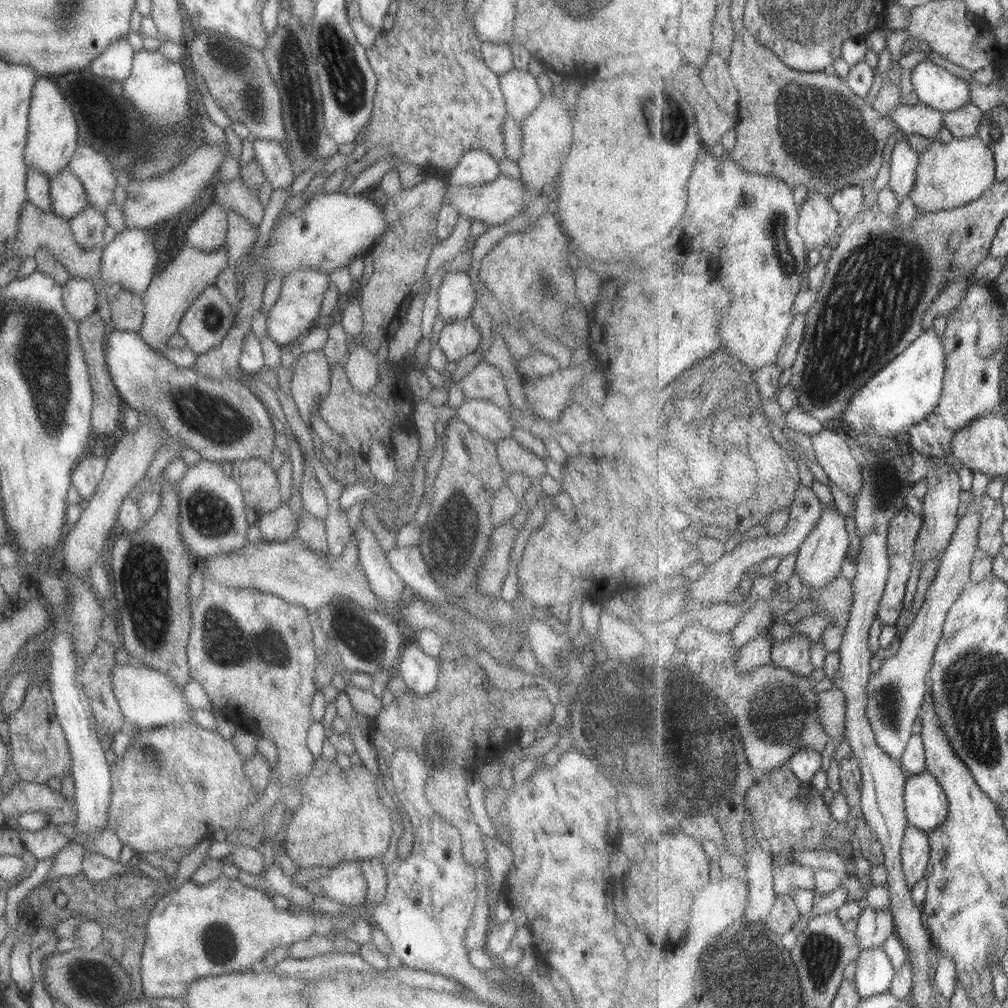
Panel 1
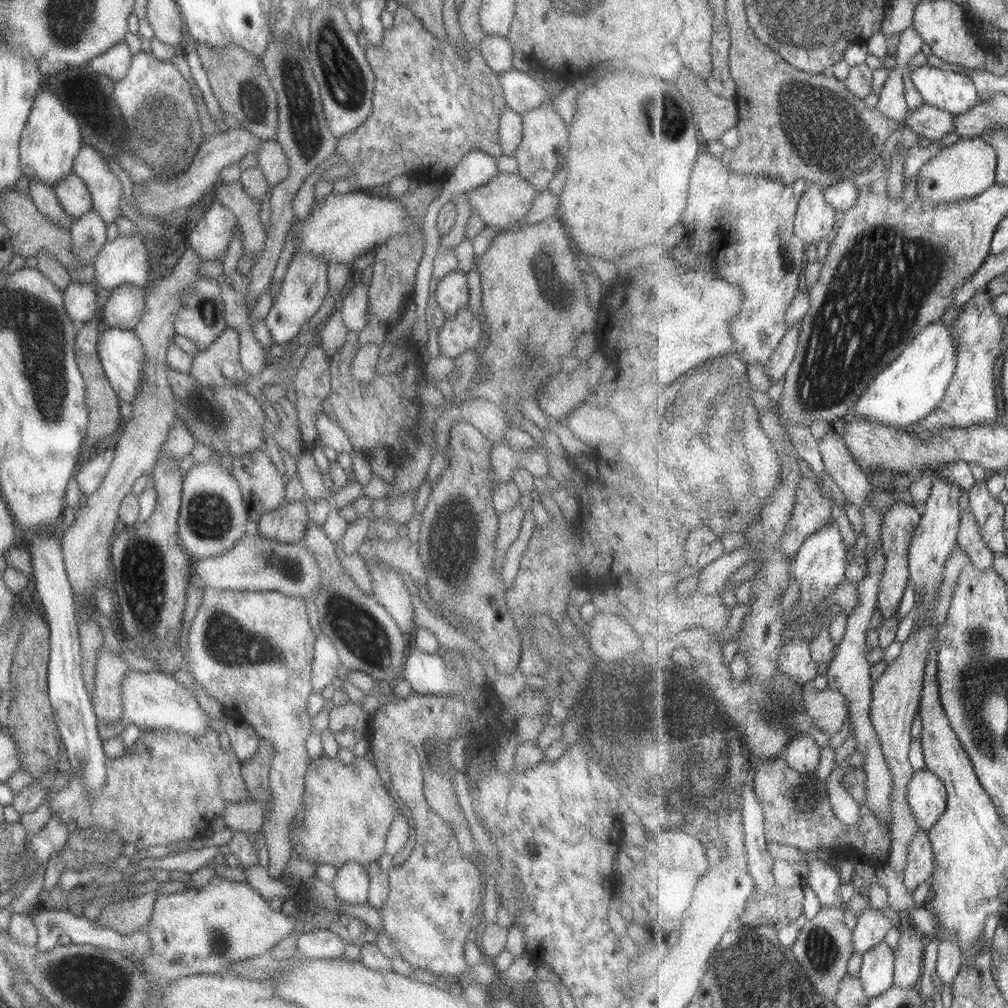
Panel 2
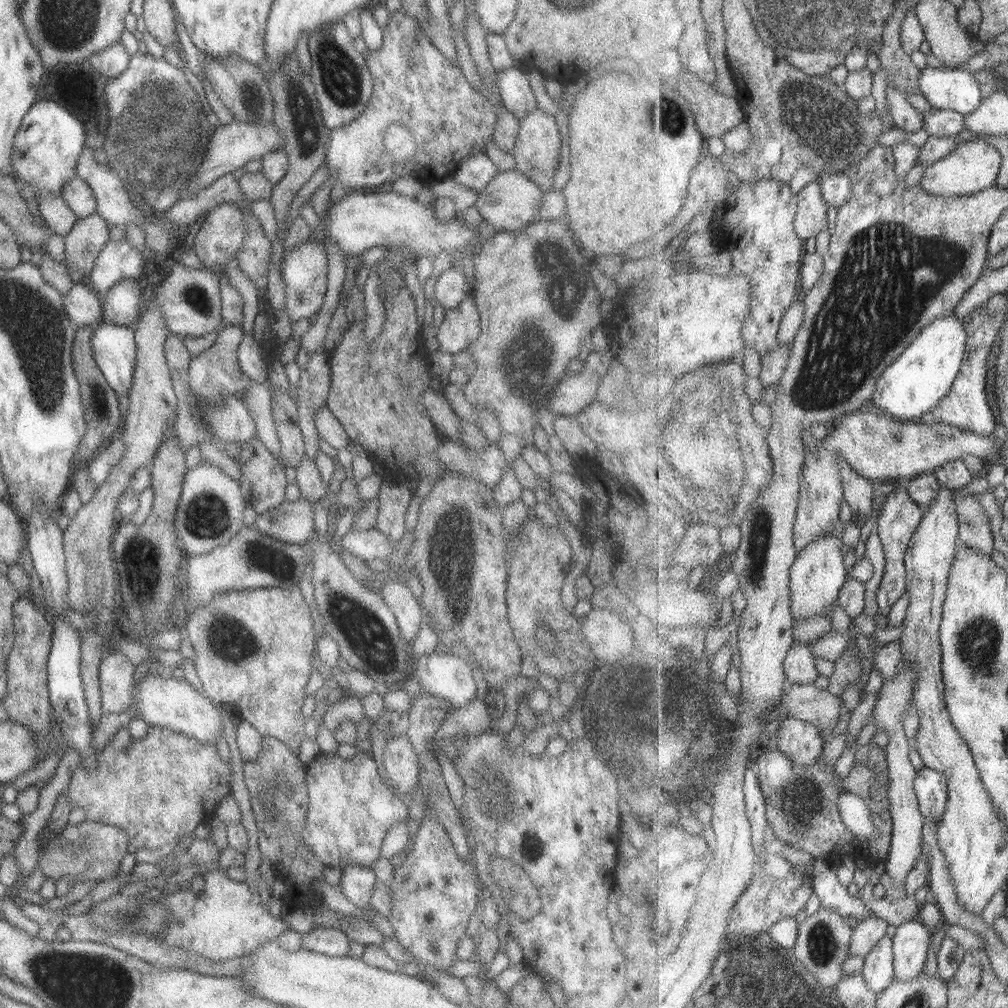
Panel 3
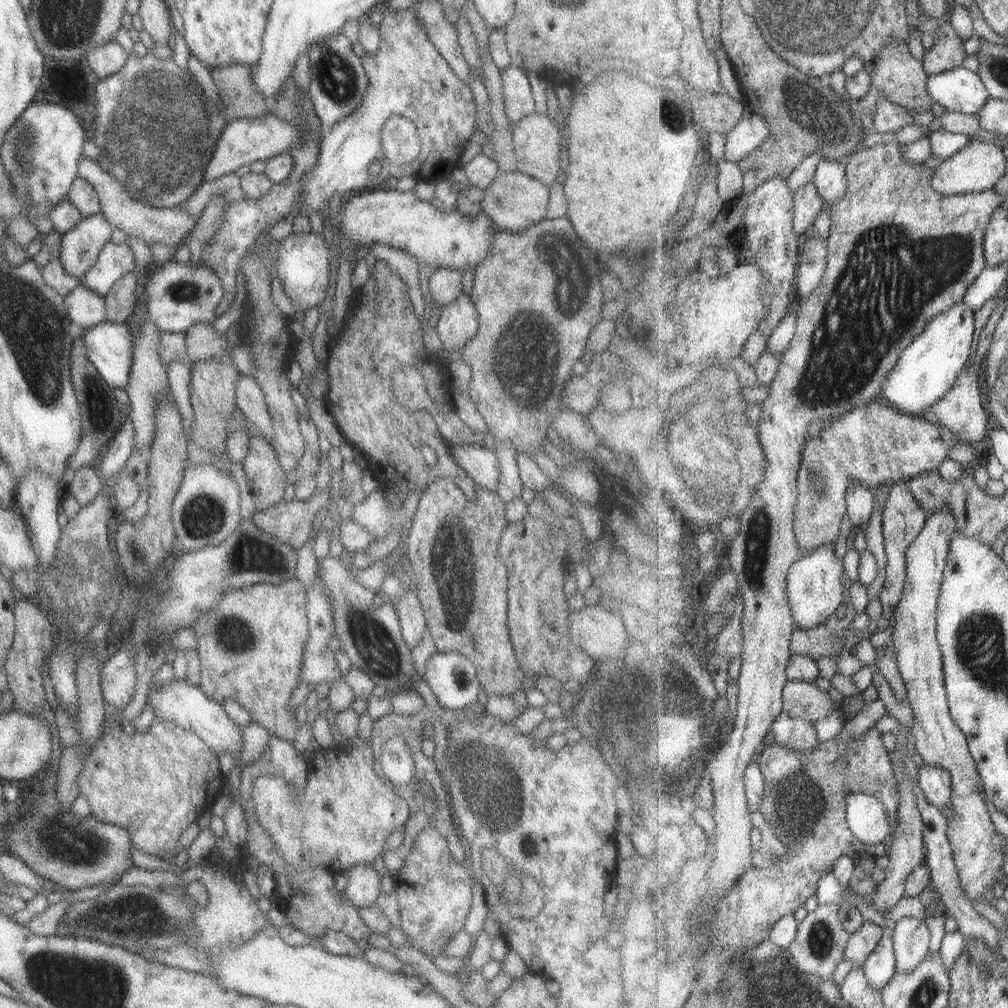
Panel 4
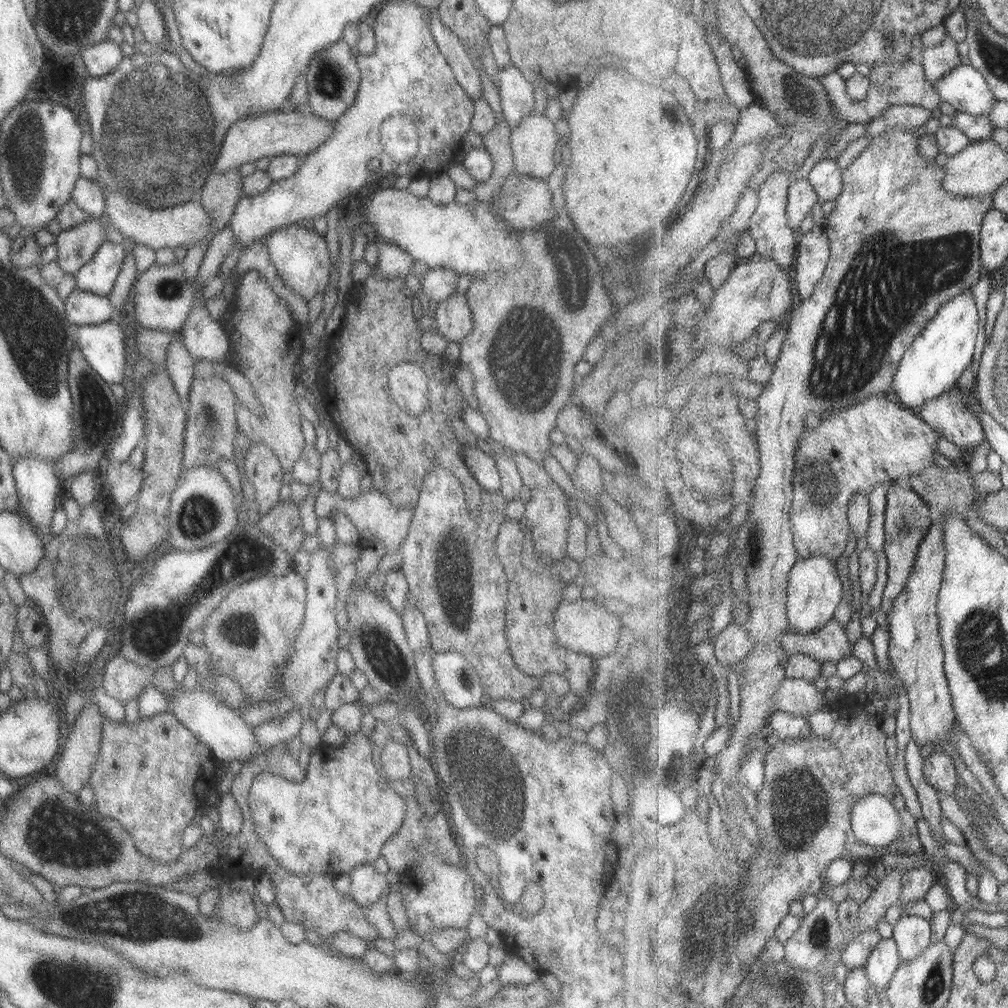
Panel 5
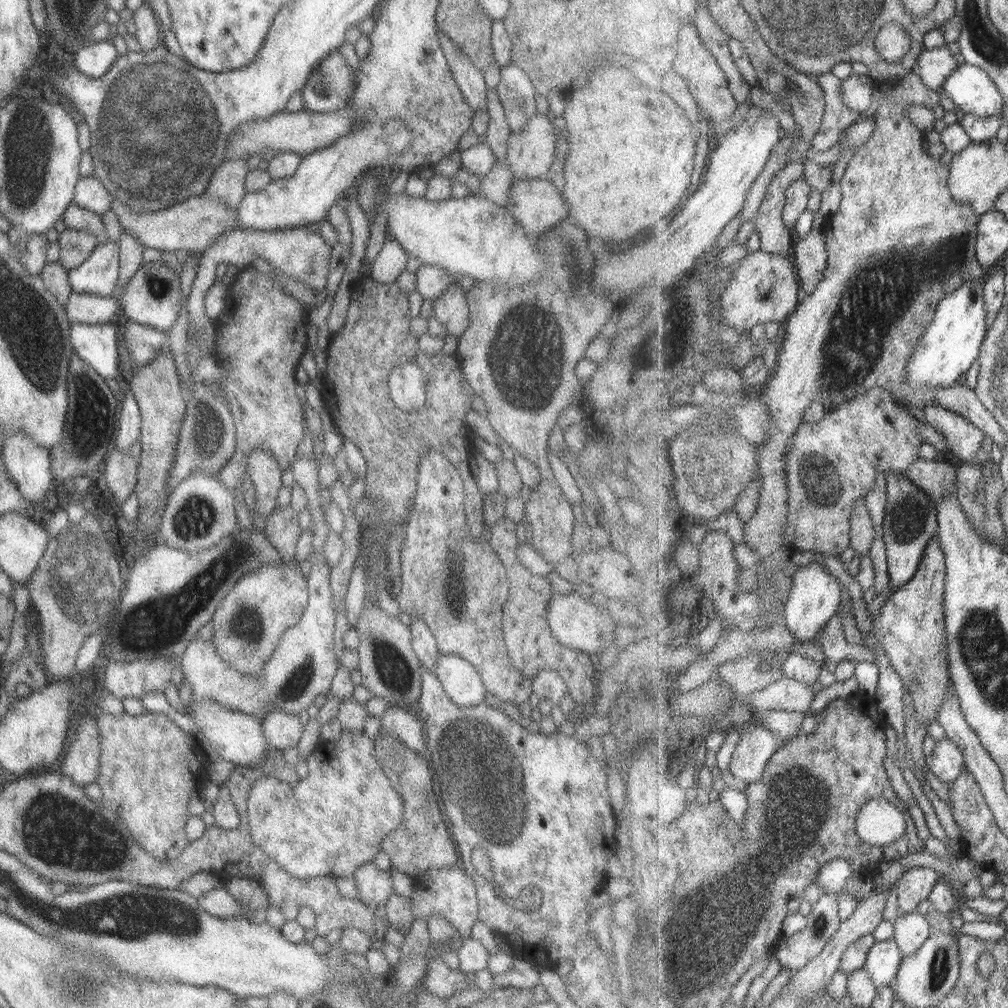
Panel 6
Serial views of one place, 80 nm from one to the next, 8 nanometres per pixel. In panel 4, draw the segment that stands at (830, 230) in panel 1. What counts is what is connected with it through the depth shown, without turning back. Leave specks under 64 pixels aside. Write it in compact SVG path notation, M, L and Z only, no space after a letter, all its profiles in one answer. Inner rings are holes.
M808 182L795 191L796 215L794 216L795 232L803 237L805 232L815 224L819 212L823 213L826 200L820 195L818 186Z

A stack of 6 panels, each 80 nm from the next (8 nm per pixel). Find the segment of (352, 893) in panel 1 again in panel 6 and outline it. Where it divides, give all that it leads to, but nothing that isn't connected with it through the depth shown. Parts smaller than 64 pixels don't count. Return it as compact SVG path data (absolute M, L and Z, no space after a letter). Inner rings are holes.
M369 862L359 866L353 872L352 878L355 890L357 890L356 898L360 904L369 908L385 904L388 896L393 893L391 877L388 871L377 870Z

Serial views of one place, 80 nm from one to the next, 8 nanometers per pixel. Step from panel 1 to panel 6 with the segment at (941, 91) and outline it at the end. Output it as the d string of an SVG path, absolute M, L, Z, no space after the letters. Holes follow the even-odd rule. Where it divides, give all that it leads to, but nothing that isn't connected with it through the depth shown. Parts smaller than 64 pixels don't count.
M971 63L960 64L942 90L963 113L980 118L1001 115L1006 101L988 72Z

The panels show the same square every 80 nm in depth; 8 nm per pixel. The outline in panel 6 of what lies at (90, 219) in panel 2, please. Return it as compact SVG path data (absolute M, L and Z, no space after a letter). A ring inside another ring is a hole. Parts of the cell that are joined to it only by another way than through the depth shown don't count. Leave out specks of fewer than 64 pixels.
M65 229L58 234L58 263L67 271L79 266L91 254L98 240L82 230Z

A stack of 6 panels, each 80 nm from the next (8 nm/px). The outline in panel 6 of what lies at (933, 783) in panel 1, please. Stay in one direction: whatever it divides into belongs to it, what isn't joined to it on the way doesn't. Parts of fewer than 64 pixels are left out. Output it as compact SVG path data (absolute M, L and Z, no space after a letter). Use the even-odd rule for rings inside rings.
M948 735L946 737L947 740L935 743L932 753L925 756L925 762L932 774L948 783L957 780L962 775L961 770L965 766L965 759L957 743Z

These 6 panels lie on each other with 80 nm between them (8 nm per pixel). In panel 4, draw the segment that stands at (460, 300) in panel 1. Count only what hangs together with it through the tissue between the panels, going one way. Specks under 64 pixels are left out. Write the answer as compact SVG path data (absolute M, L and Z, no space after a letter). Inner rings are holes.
M438 267L428 277L428 293L436 306L443 307L459 296L462 273L458 270Z

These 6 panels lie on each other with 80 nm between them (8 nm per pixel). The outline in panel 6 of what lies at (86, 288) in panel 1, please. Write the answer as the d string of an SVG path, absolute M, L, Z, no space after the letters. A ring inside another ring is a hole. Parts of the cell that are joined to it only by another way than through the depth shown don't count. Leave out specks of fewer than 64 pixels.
M71 291L62 308L66 313L67 320L72 324L93 325L112 322L115 317L114 313L118 310L118 304L114 296L95 296Z

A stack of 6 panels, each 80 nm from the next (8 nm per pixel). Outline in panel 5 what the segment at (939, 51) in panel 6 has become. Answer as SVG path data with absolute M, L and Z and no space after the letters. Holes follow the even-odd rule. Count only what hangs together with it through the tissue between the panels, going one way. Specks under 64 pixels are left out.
M948 34L941 44L933 48L925 48L920 53L919 58L922 61L924 71L926 72L927 78L933 84L936 84L946 74L949 74L953 69L963 64L957 43Z

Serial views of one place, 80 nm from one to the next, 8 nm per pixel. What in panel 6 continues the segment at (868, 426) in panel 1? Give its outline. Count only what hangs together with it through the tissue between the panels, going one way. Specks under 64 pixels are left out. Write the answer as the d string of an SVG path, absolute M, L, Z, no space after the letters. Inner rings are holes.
M984 280L964 284L939 302L933 324L907 363L907 386L951 388L963 380L978 360L987 331Z

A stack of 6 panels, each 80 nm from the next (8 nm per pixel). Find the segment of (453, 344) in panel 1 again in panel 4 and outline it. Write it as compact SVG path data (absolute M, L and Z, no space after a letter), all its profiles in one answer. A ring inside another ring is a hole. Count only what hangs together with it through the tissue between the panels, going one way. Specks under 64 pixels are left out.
M461 293L447 305L438 308L439 318L435 326L443 351L453 353L475 337L477 314L469 295Z

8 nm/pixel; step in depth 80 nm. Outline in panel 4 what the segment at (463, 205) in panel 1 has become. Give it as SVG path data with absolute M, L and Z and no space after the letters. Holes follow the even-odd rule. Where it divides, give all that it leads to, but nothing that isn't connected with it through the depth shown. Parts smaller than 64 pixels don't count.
M514 168L506 173L498 172L487 188L482 190L479 203L480 212L489 219L497 232L516 233L544 218L547 201L548 187Z

